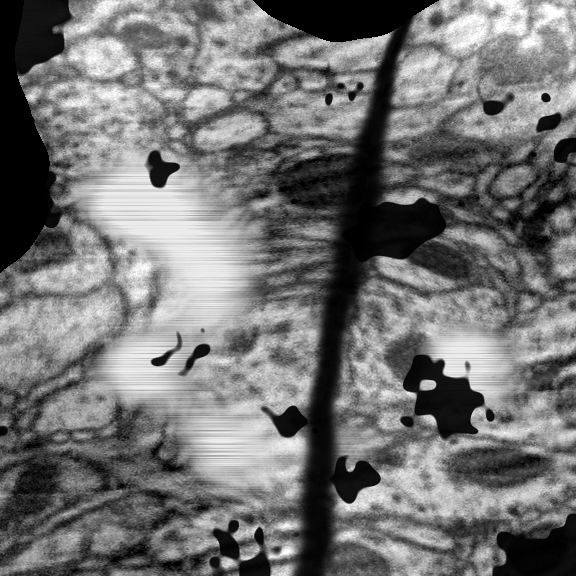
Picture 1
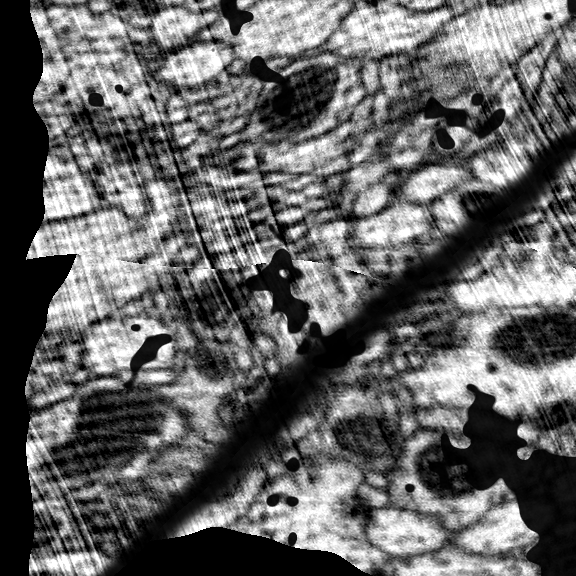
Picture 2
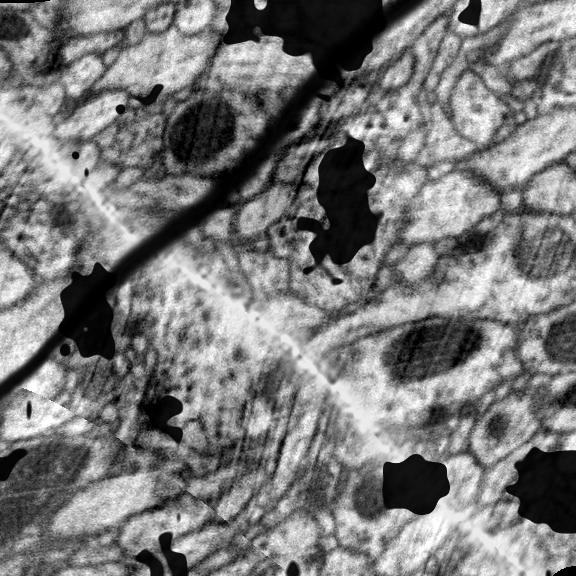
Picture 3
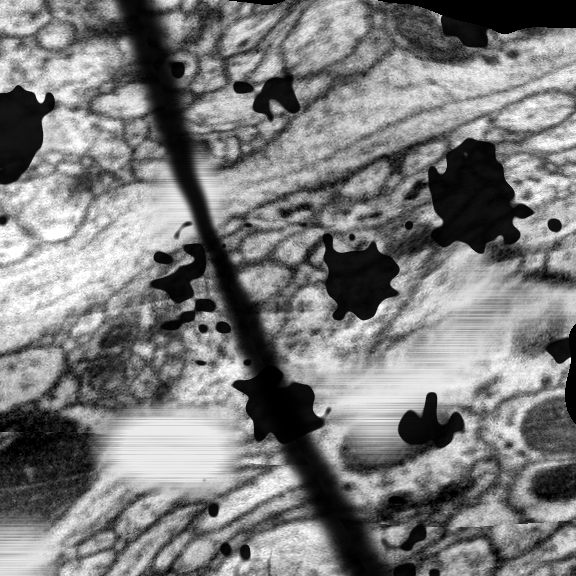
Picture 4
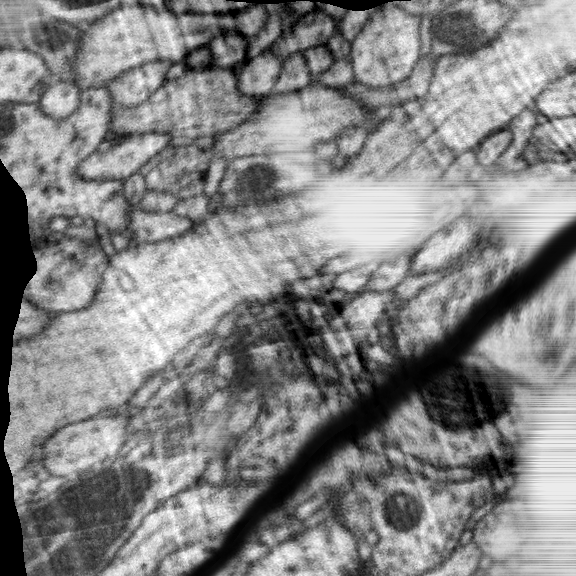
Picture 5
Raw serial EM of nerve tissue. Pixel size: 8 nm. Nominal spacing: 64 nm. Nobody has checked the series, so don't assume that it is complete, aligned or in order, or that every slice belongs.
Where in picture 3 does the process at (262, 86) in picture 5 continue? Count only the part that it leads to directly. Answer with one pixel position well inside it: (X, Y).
(196, 13)

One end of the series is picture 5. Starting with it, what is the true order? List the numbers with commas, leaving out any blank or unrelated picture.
5, 4, 3, 2, 1

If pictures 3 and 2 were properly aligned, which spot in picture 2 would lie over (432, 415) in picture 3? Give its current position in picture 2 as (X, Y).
(542, 416)

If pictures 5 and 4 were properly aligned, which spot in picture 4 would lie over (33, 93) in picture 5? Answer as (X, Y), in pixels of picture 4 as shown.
(25, 27)

